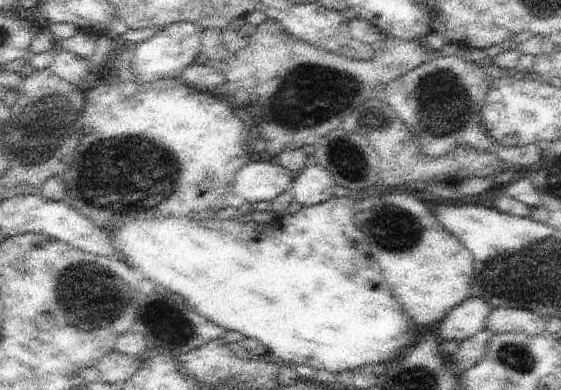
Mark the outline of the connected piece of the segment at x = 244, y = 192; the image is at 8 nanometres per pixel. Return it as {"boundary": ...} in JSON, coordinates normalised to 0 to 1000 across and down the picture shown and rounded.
{"boundary":[[[444,415],[421,451],[415,490],[421,518],[455,523],[487,518],[517,482],[526,446],[503,423],[483,415]]]}

